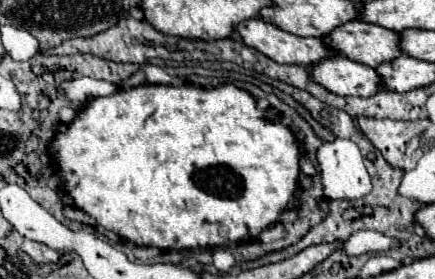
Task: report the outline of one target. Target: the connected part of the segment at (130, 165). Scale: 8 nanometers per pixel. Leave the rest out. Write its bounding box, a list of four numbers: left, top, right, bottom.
[50,85,300,249]

